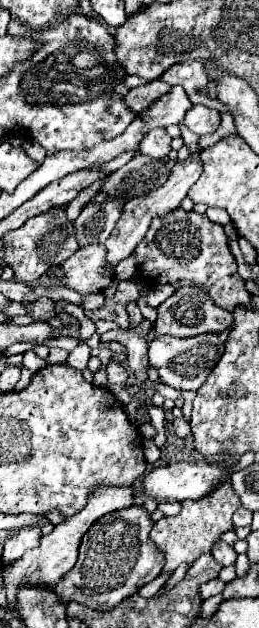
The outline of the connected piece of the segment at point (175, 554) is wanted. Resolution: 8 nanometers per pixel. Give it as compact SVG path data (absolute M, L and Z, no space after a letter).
M225 480L199 500L183 500L181 512L177 516L161 518L159 522L155 522L155 526L151 530L151 540L165 554L165 566L163 566L161 574L169 574L183 562L191 564L191 562L195 562L195 558L199 558L203 554L211 554L213 544L219 542L221 534L233 528L231 516L239 506L241 506L241 502L239 502L237 494L233 492L231 482Z

